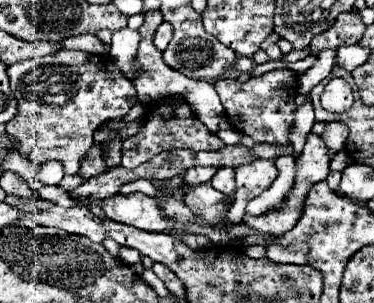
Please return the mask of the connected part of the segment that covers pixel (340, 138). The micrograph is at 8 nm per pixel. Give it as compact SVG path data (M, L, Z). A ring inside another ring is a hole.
M332 122L332 124L326 126L326 130L324 130L324 134L322 134L320 138L324 140L324 144L326 144L330 150L340 152L340 150L344 150L344 146L346 146L348 126L344 126L344 124L340 124L340 122Z

